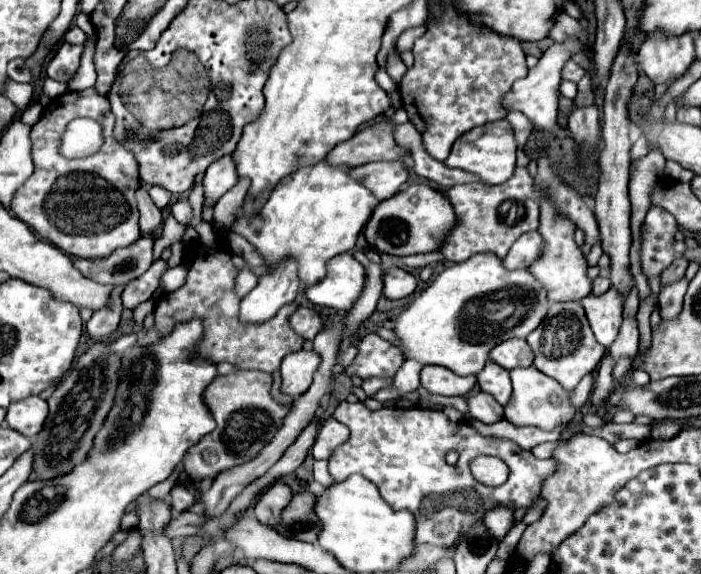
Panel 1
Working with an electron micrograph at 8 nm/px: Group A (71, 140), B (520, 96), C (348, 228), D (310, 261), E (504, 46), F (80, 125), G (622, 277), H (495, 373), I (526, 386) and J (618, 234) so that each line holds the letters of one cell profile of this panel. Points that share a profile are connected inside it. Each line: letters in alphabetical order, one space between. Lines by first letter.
A F
B
C D
E
G J
H
I

